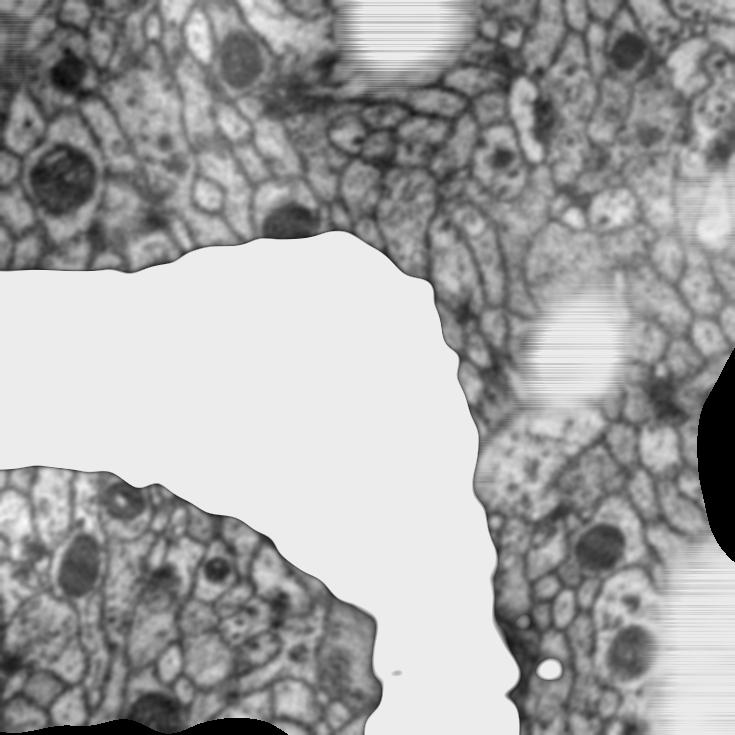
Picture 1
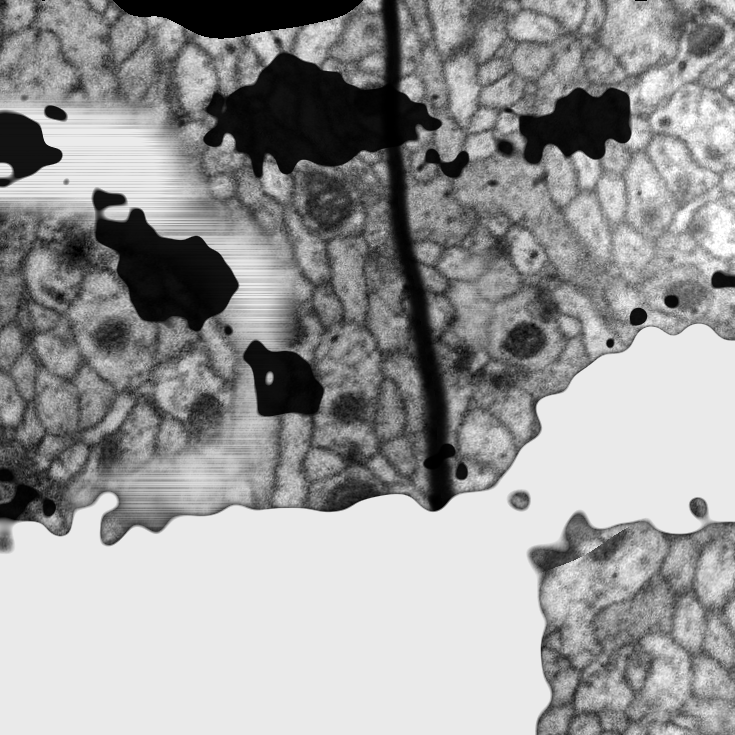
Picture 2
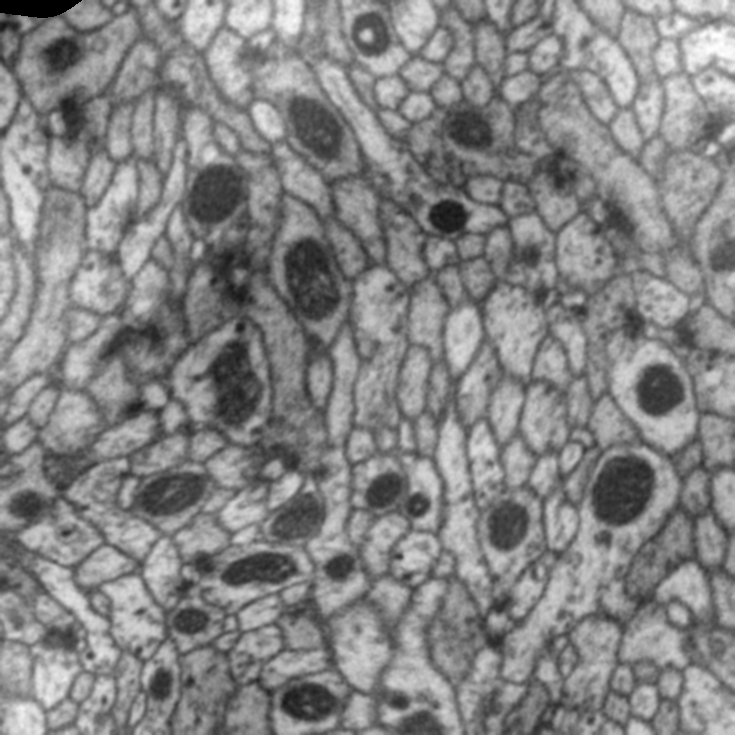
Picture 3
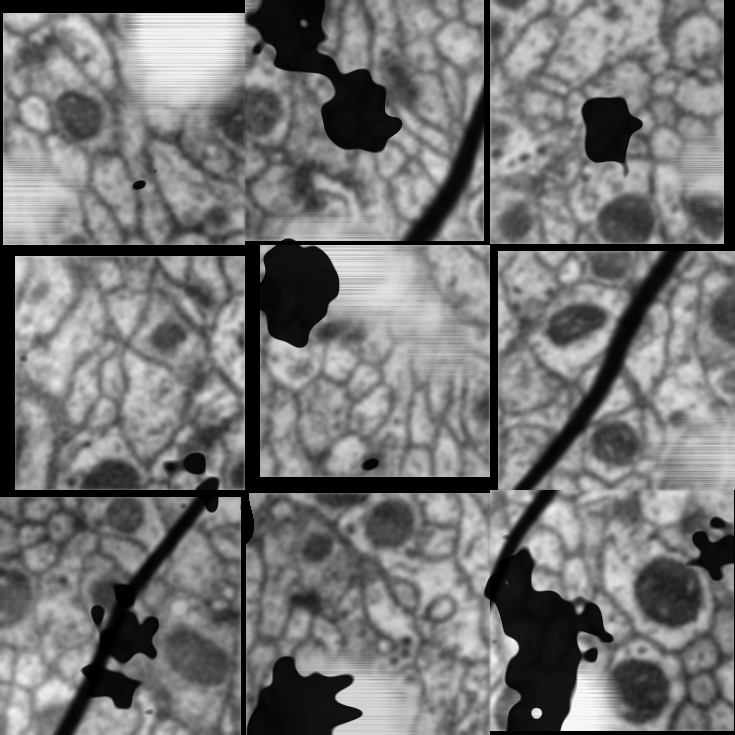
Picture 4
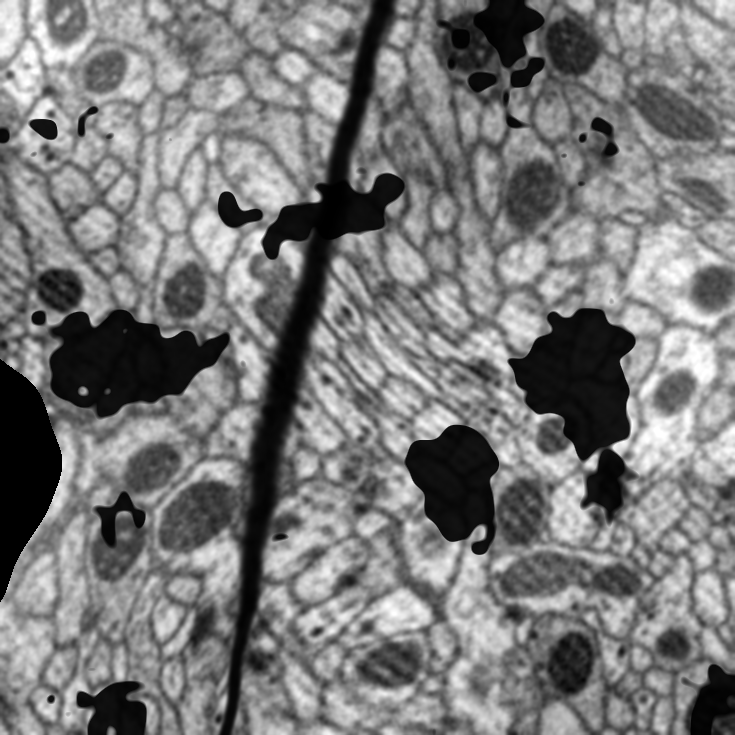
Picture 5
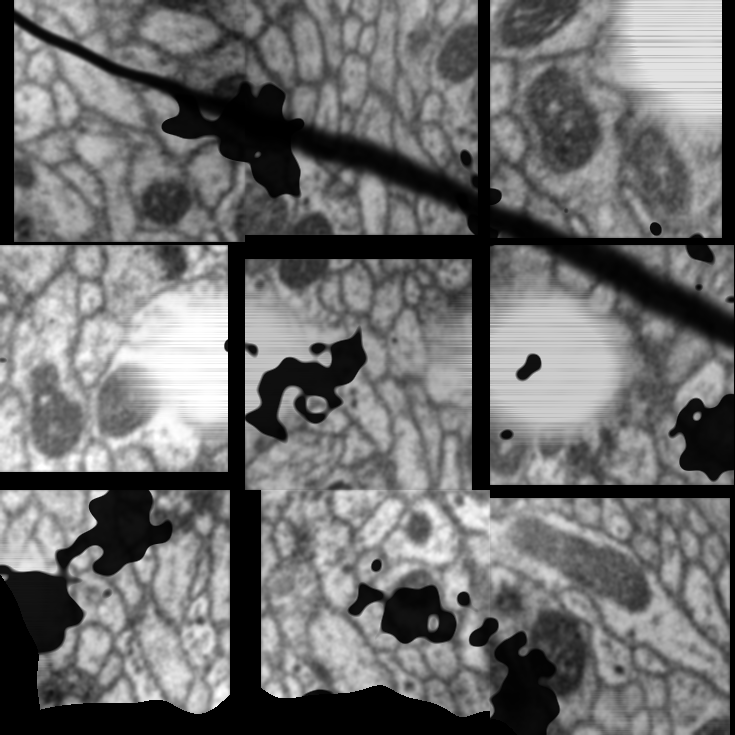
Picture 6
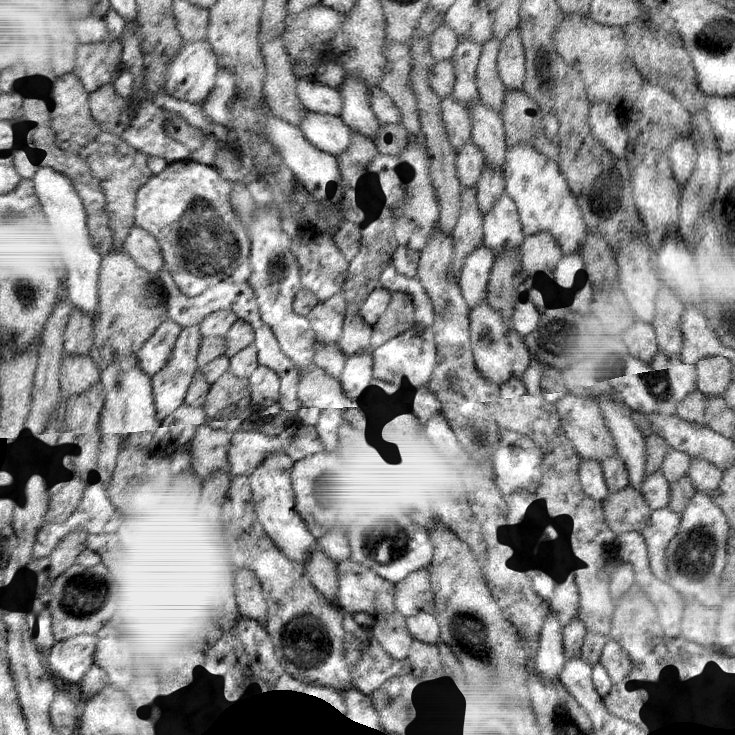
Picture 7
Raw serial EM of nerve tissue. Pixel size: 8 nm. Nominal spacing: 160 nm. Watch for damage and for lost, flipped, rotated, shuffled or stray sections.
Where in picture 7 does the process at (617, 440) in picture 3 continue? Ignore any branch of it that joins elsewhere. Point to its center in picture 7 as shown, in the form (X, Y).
(540, 253)

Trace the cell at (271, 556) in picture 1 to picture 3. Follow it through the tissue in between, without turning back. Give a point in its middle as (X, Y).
(359, 643)

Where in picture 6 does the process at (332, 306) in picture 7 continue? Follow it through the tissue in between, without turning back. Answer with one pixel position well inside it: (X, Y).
(369, 347)

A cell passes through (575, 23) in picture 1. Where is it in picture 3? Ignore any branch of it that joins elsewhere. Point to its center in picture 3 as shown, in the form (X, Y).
(585, 47)

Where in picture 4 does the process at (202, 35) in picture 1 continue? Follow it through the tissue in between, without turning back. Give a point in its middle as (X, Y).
(34, 112)

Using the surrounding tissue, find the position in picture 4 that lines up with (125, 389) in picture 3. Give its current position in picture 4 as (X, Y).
(184, 353)

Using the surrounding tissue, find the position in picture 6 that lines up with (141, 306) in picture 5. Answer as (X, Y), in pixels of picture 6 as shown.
(116, 205)

